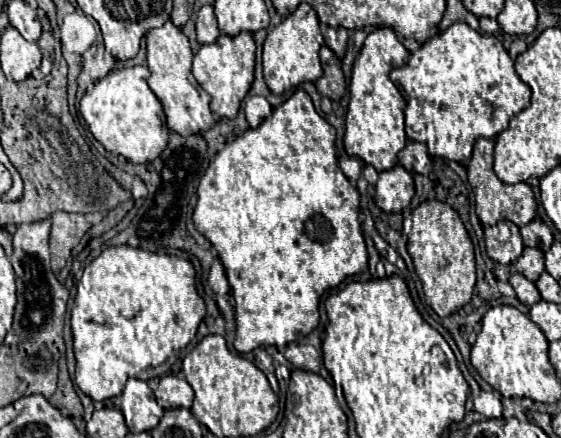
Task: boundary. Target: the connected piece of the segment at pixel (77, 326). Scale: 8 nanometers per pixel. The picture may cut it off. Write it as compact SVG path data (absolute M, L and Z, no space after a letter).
M110 246L84 268L72 308L72 332L76 384L86 396L96 402L114 398L124 390L128 378L150 380L164 376L172 368L180 350L196 336L198 324L206 315L206 306L194 286L194 278L194 266L188 260L160 256L132 246Z

